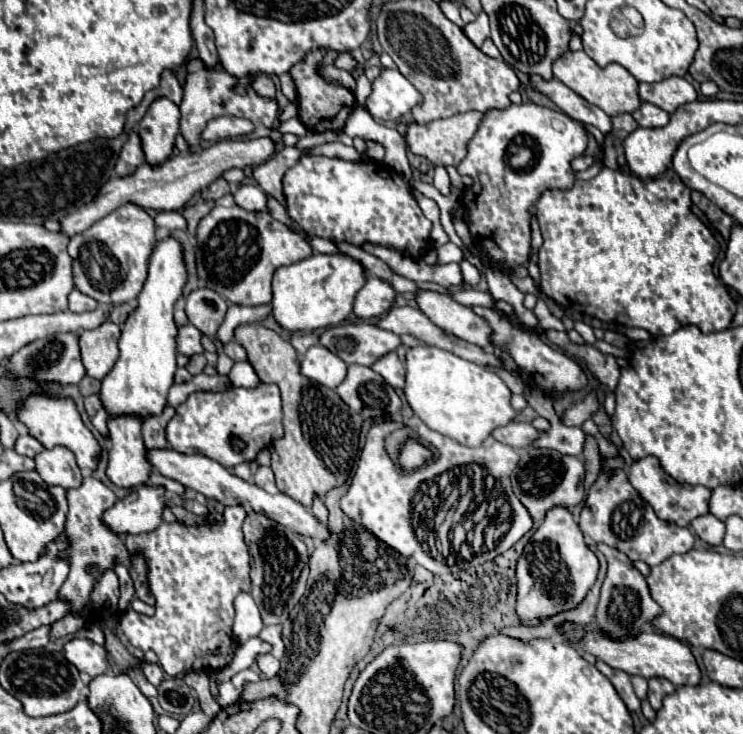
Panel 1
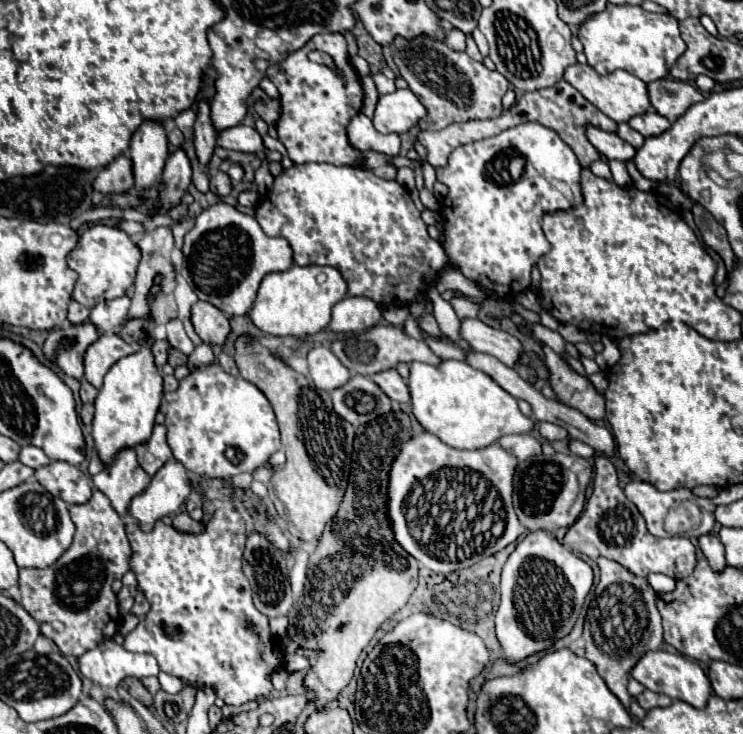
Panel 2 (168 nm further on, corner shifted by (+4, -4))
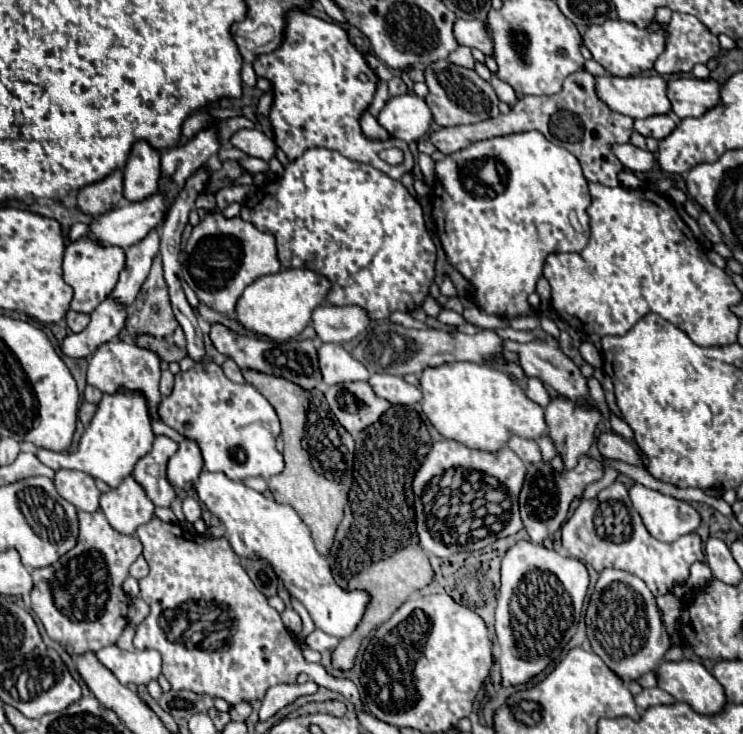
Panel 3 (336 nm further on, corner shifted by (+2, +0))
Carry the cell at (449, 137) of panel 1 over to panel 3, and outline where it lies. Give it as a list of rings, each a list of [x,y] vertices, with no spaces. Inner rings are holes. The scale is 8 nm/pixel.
[[[578,70],[566,78],[562,92],[556,96],[524,96],[520,98],[508,114],[498,114],[496,118],[468,124],[468,126],[452,126],[452,128],[440,128],[438,132],[430,134],[430,142],[444,154],[458,152],[472,142],[494,138],[494,136],[508,136],[516,132],[528,132],[538,130],[542,132],[550,142],[566,148],[570,154],[574,154],[584,170],[584,176],[588,182],[598,182],[604,186],[618,186],[618,174],[624,170],[622,162],[614,158],[614,152],[610,146],[614,144],[626,144],[630,142],[630,134],[634,120],[630,116],[618,114],[606,106],[598,98],[596,92],[596,78],[588,74],[586,70]]]

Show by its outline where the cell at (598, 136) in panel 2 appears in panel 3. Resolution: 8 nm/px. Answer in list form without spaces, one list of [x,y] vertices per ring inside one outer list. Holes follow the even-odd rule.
[[[616,144],[614,146],[616,158],[634,174],[644,174],[650,172],[656,166],[656,158],[648,150],[640,150],[632,144]]]

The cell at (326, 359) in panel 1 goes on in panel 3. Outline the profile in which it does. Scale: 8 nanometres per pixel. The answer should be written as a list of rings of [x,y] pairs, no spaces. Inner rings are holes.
[[[322,344],[320,350],[320,370],[326,384],[342,384],[370,378],[366,366],[362,366],[350,352],[346,352],[340,344]]]

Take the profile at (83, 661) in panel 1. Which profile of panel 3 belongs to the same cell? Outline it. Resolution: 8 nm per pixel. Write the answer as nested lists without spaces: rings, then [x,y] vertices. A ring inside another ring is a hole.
[[[108,646],[96,652],[96,658],[122,682],[122,684],[148,684],[162,674],[162,656],[158,650],[126,652],[118,646]]]

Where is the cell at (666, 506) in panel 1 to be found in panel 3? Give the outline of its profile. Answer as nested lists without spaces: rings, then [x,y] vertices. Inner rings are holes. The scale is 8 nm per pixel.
[[[642,484],[630,488],[630,498],[642,516],[646,530],[662,542],[674,542],[680,536],[694,532],[700,524],[700,516],[690,504]]]

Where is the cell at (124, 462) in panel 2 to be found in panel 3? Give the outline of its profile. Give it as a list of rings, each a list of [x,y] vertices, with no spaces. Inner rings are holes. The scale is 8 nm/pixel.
[[[132,476],[124,478],[118,488],[112,488],[100,498],[100,510],[120,534],[134,534],[138,526],[150,522],[154,508],[144,488]]]

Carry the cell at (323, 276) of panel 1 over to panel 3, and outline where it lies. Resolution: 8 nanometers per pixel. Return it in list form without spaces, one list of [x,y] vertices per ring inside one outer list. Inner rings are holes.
[[[280,270],[276,274],[258,278],[242,292],[236,306],[236,320],[242,328],[250,332],[268,336],[272,340],[290,340],[306,328],[314,308],[326,300],[328,290],[330,282],[324,276],[314,274],[312,270]]]

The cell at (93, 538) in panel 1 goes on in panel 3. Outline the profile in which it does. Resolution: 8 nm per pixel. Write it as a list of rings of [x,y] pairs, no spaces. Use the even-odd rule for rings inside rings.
[[[102,510],[96,512],[78,512],[80,518],[80,536],[78,536],[78,544],[66,552],[56,564],[46,566],[46,568],[38,568],[32,572],[34,578],[34,590],[30,594],[32,600],[32,610],[36,612],[36,616],[40,618],[40,622],[46,628],[46,634],[60,642],[60,644],[70,644],[74,648],[74,654],[82,654],[82,652],[98,652],[106,646],[114,646],[116,640],[120,638],[122,630],[128,624],[126,618],[126,610],[128,610],[128,596],[122,590],[124,580],[128,578],[128,568],[130,564],[142,554],[142,544],[138,540],[138,536],[124,536],[118,534],[108,522],[106,516],[102,514]]]

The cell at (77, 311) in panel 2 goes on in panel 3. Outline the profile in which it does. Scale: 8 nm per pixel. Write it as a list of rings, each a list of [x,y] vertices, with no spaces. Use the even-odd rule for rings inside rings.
[[[68,312],[66,314],[66,322],[68,322],[68,328],[72,330],[72,332],[82,332],[86,326],[88,326],[88,322],[90,322],[90,316],[88,314],[78,314],[78,312]]]

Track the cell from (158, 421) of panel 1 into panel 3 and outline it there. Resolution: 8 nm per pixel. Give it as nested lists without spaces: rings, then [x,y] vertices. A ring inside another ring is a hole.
[[[158,436],[154,440],[152,450],[140,458],[134,466],[134,480],[144,488],[146,496],[154,502],[154,506],[170,508],[176,498],[176,488],[170,484],[166,476],[166,464],[170,456],[178,450],[178,444],[166,436]]]

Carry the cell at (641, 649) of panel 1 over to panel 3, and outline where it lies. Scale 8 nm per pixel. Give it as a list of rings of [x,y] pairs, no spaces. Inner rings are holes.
[[[664,660],[656,674],[662,690],[672,694],[678,702],[688,704],[698,714],[714,716],[726,706],[726,694],[720,682],[700,662]]]

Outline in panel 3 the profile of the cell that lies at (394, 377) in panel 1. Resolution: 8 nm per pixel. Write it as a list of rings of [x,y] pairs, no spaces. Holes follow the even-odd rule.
[[[372,374],[368,382],[370,382],[374,394],[378,394],[384,400],[388,400],[390,404],[408,406],[408,404],[416,404],[416,402],[422,400],[420,388],[408,384],[400,376],[392,376],[392,374]]]

